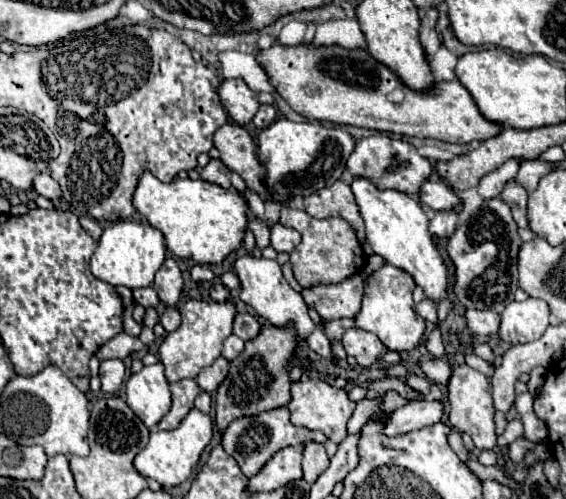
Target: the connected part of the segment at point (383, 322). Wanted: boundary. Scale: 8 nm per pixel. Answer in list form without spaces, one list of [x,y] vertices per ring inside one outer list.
[[[383,264],[379,270],[371,272],[365,278],[365,294],[361,300],[361,310],[357,312],[355,328],[373,332],[389,350],[395,352],[407,352],[423,342],[425,336],[425,320],[415,312],[415,302],[413,302],[413,276],[407,274],[405,270]]]

